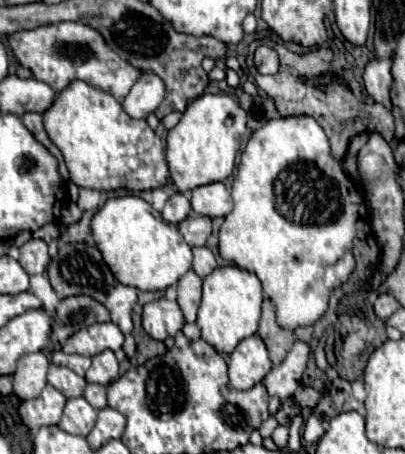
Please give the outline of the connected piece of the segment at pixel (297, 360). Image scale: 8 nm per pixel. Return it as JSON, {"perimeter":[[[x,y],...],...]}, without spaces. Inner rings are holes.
{"perimeter":[[[302,341],[294,343],[286,359],[266,375],[264,385],[272,397],[280,397],[280,401],[284,403],[296,393],[308,361],[308,353],[310,349],[306,343]]]}

